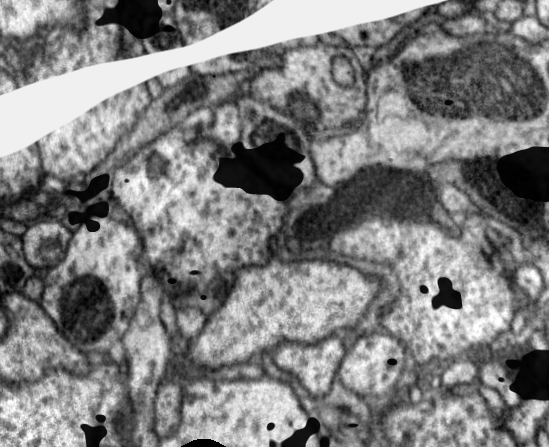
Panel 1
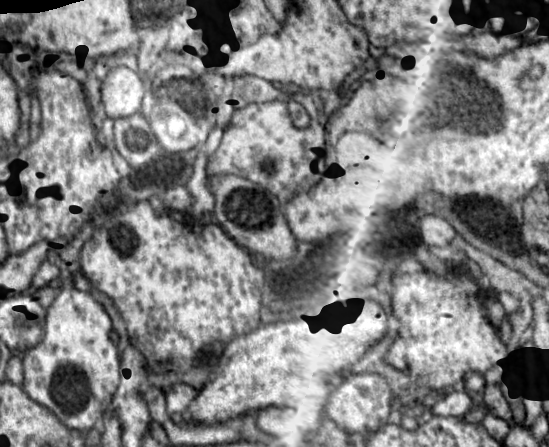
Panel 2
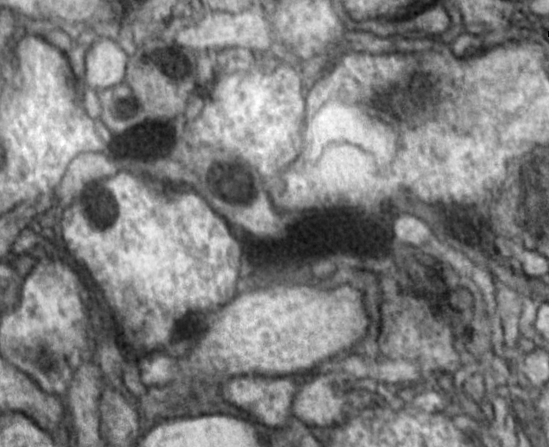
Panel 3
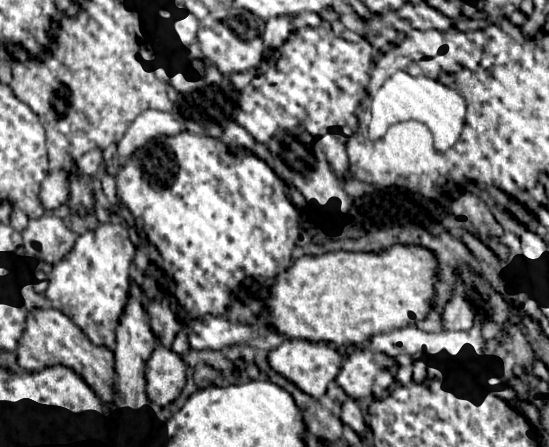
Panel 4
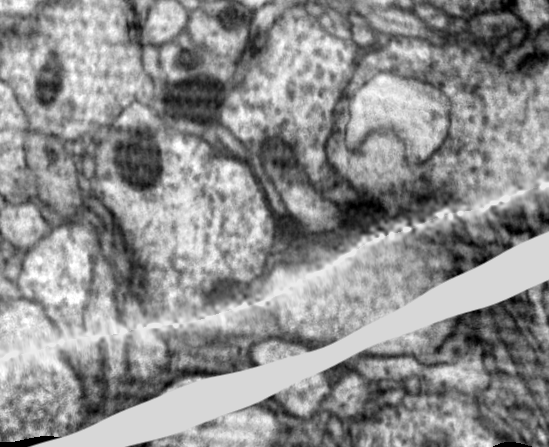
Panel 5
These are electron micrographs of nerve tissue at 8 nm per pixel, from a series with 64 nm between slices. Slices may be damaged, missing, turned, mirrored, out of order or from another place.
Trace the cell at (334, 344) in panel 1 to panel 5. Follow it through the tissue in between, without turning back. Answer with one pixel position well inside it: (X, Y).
(300, 388)

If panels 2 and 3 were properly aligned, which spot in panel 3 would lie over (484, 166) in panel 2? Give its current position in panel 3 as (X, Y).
(459, 166)

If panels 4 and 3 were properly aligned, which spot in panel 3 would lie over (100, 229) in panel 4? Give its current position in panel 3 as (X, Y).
(43, 273)

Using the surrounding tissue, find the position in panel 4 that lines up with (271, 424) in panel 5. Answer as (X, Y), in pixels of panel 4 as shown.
(278, 401)

